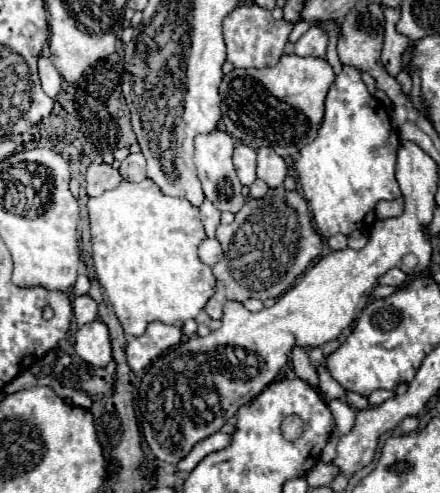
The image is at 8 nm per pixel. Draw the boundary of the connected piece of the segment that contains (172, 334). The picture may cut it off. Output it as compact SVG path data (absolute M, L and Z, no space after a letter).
M149 323L145 335L139 335L125 345L129 367L137 373L145 369L155 357L181 343L181 327L165 323Z

